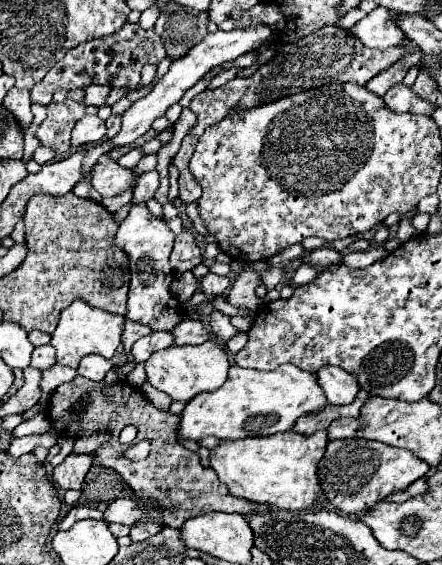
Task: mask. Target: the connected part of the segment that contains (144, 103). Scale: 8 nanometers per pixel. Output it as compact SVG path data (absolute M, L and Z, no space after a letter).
M253 25L253 27L243 27L243 29L233 29L233 31L217 31L217 33L209 33L199 45L195 45L185 57L177 59L171 63L169 71L161 77L161 81L151 89L149 95L145 95L143 99L135 101L125 113L123 113L123 127L121 131L111 139L115 145L127 145L127 143L133 143L137 137L141 137L149 127L151 123L165 115L167 107L177 103L183 93L193 87L207 71L211 71L213 67L225 63L225 61L233 61L237 59L239 55L247 53L247 51L253 51L253 49L259 49L261 45L269 45L271 41L275 39L275 29L267 27L267 25Z

